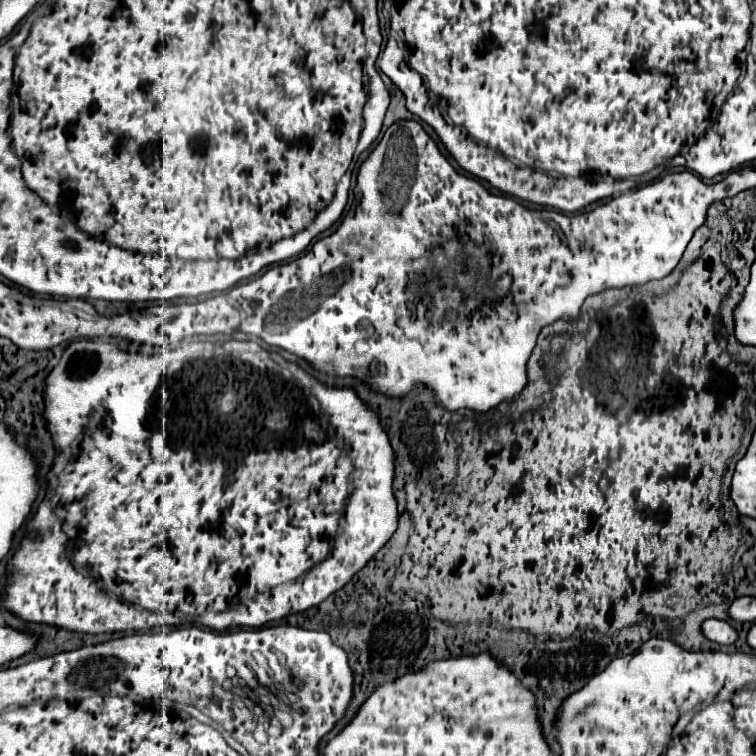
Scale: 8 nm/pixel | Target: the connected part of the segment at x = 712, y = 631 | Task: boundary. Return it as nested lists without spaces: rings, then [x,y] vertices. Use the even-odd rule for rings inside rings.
[[[707,619],[703,623],[703,633],[707,639],[721,643],[721,645],[731,645],[739,637],[737,631],[727,621],[721,621],[721,619]]]

